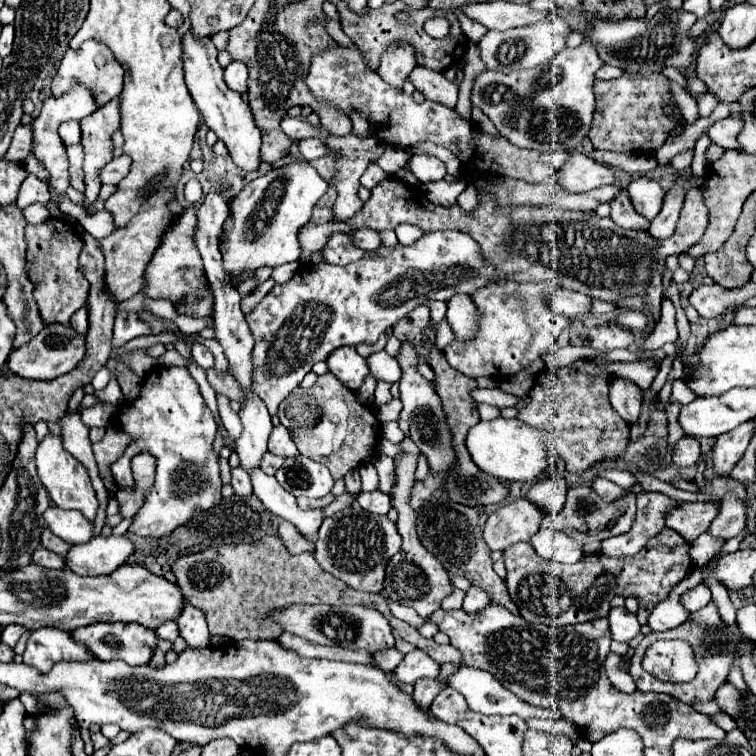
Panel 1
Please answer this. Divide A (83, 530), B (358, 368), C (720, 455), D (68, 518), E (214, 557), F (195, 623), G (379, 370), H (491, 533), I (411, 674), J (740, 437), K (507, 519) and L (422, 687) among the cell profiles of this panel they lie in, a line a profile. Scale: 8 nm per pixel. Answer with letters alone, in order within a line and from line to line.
A D
B
C J
E
F
G
H K
I
L

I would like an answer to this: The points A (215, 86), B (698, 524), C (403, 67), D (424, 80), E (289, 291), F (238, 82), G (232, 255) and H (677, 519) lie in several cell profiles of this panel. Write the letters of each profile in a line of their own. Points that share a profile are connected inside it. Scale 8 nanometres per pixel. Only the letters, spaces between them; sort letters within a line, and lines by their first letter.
A
B H
C
D
E
F
G

